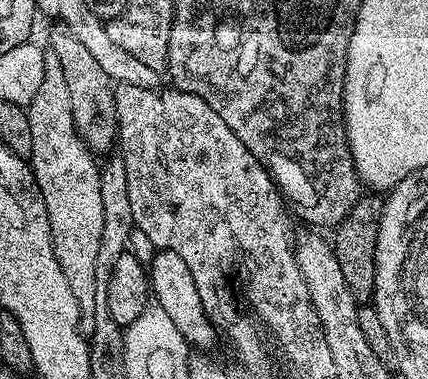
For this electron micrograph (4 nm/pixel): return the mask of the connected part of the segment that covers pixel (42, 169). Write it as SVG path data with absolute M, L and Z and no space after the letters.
M48 51L44 57L45 78L39 84L33 101L27 105L30 139L34 139L30 164L40 188L40 197L46 203L46 215L50 219L50 235L58 267L62 267L62 275L66 275L66 283L70 283L74 299L78 299L80 312L84 314L80 319L80 329L88 335L94 327L94 267L98 264L98 239L102 239L100 165L74 127L70 91L66 87L62 63L58 63L58 55L55 51Z

